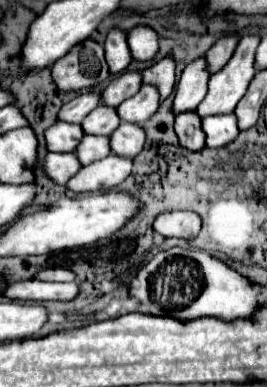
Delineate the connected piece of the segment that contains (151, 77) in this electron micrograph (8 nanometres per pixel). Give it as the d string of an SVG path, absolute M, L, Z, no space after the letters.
M165 57L159 63L145 69L143 85L153 85L159 91L161 101L165 97L169 97L169 93L173 91L173 85L175 85L175 61L171 57Z

